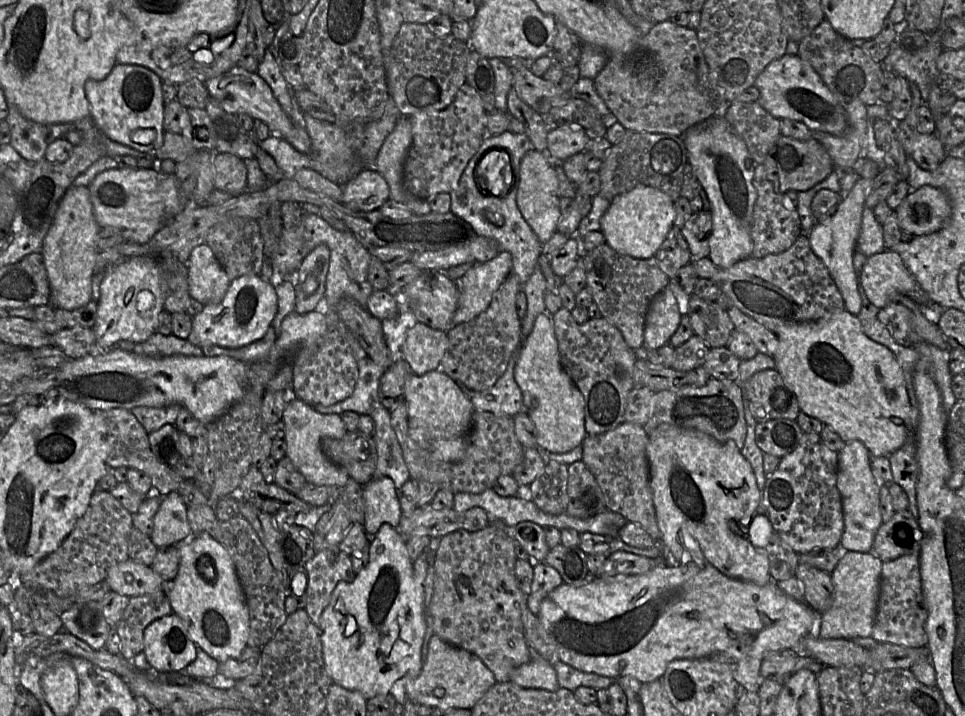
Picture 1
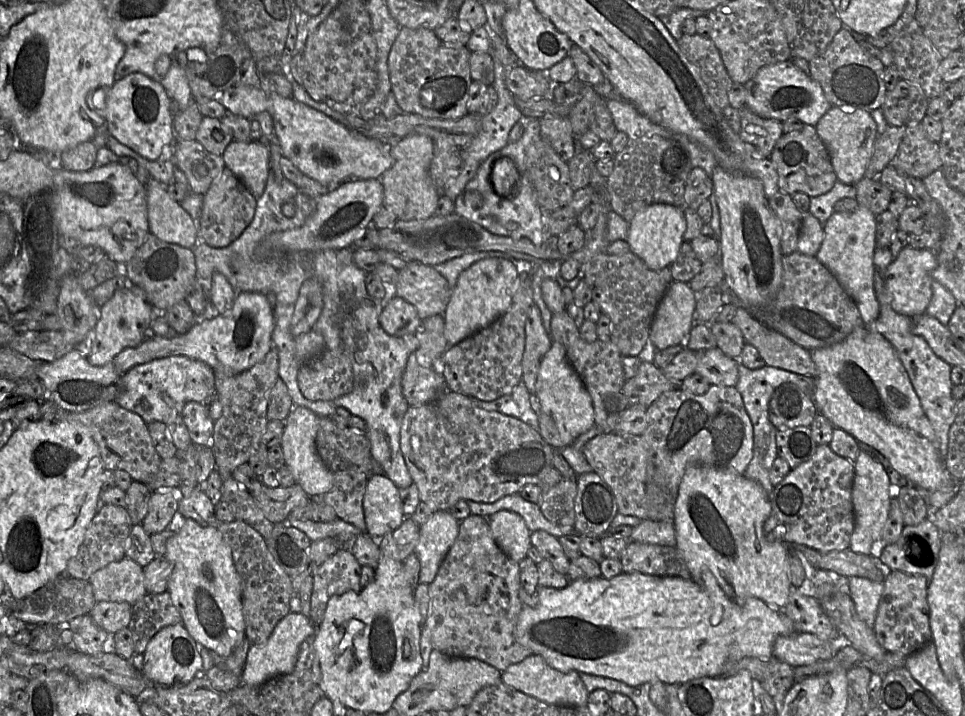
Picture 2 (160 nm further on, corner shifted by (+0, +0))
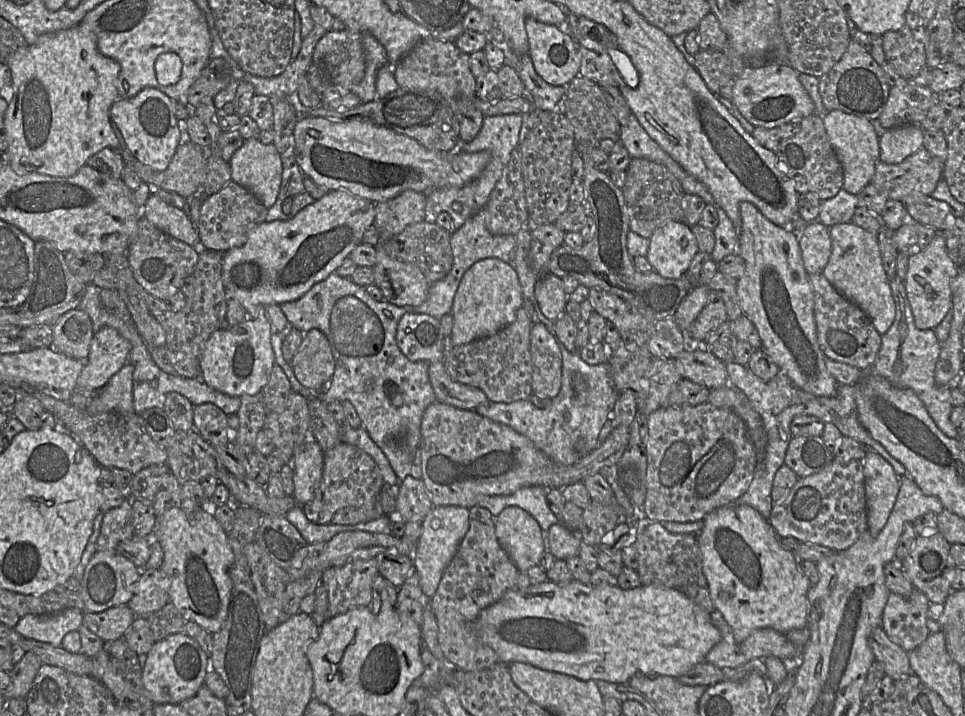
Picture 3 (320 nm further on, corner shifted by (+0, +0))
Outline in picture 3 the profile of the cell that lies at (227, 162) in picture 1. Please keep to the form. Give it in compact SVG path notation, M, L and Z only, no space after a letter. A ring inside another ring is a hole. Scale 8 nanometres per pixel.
M231 180L221 190L208 196L201 203L200 217L196 225L200 243L205 248L204 251L226 252L240 246L245 241L248 232L265 221L266 215L267 208L258 198L251 191Z

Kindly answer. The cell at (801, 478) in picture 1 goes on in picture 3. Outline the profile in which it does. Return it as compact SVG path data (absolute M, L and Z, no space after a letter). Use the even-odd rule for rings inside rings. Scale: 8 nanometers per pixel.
M836 459L821 472L799 478L788 496L773 505L768 520L779 537L791 537L843 551L867 530L867 502L862 460L841 464Z

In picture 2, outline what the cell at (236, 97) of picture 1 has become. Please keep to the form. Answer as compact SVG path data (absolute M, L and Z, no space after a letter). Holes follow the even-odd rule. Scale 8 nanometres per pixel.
M233 86L219 95L221 104L234 114L248 119L267 111L273 120L273 134L279 141L283 156L288 158L302 173L326 186L328 189L351 179L379 179L393 165L391 145L362 133L351 130L333 120L324 113L300 103L292 97L282 97L276 93L267 93L260 86Z

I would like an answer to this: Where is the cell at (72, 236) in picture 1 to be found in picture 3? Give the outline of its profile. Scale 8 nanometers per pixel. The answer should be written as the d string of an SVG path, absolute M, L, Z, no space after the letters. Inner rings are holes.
M76 308L65 312L52 330L57 352L78 360L87 359L94 332L92 321L84 311Z

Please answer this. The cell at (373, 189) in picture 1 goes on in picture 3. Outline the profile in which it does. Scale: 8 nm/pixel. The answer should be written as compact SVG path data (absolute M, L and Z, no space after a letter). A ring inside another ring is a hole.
M339 189L329 191L289 220L264 221L258 224L248 232L240 246L224 252L222 282L227 300L236 299L246 310L248 318L256 318L259 307L299 299L313 285L335 272L355 247L361 244L364 231L374 224L375 215L374 202Z

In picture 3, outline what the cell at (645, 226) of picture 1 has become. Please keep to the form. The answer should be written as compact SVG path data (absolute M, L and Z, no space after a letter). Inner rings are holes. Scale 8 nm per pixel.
M670 221L658 227L649 238L646 254L653 270L665 278L680 279L699 252L690 226L681 221Z

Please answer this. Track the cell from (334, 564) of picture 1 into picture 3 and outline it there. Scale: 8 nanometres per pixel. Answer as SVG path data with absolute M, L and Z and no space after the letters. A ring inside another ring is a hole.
M375 558L358 560L324 570L321 583L328 593L328 618L357 607L368 607L372 601L373 582L377 575L379 571Z

